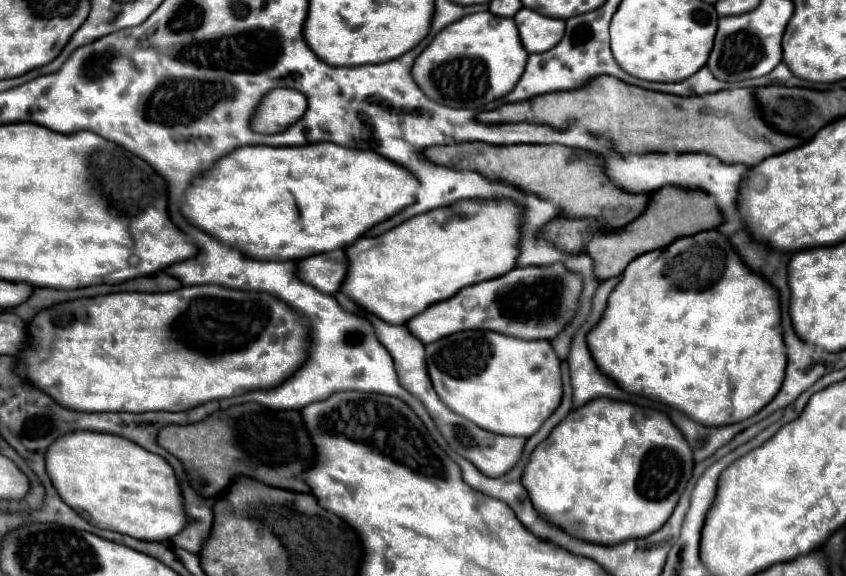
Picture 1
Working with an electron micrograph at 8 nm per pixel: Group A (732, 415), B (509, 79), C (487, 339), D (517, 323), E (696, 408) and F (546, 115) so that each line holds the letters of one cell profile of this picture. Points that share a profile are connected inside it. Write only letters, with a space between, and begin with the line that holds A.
A E
B
C
D
F

